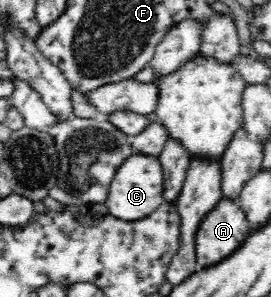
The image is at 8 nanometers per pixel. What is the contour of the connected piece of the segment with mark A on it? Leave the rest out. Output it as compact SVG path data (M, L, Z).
M220 200L195 236L198 268L209 268L229 258L251 232L242 208L232 200Z

